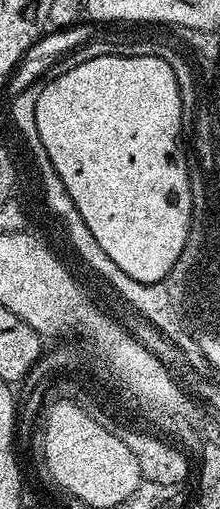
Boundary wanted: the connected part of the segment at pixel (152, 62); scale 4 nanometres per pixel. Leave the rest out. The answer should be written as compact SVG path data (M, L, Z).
M140 52L135 56L127 55L103 55L98 59L89 60L85 64L80 64L79 67L74 68L71 72L64 73L63 76L59 76L58 79L51 79L45 82L43 92L45 98L41 98L39 104L35 104L35 124L38 126L38 136L41 138L40 149L45 150L44 157L49 160L50 164L54 166L55 172L63 180L63 184L66 185L67 192L70 193L71 199L75 202L75 208L79 210L79 215L82 216L83 221L91 230L92 236L95 236L97 243L103 248L103 251L107 252L108 256L111 256L115 263L119 264L120 268L123 268L124 272L127 272L128 276L131 276L134 280L143 282L157 282L163 280L172 270L172 266L177 260L179 260L180 253L183 252L184 245L187 244L189 226L192 224L192 188L189 186L189 174L188 164L185 162L185 150L183 149L183 139L181 132L181 102L180 102L180 90L177 87L175 73L171 68L164 63L160 56L156 53L146 54L146 52Z

